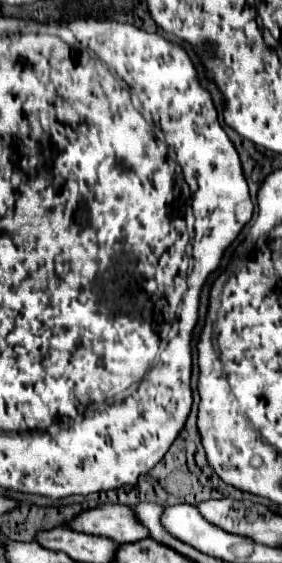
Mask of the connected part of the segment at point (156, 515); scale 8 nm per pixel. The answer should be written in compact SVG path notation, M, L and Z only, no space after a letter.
M140 502L134 508L134 514L138 516L138 520L142 520L142 524L146 526L162 526L160 524L160 514L162 514L162 506L152 504L152 502Z

